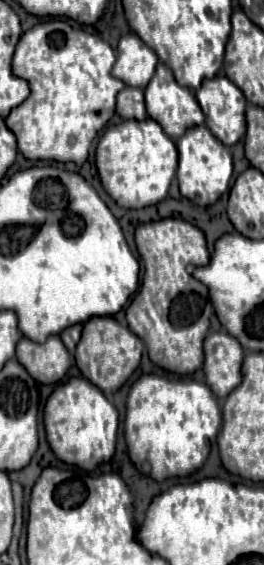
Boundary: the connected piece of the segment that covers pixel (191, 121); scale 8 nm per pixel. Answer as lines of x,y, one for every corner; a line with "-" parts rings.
158,63
158,69
156,69
150,85
146,85
146,89
144,89
144,97
146,97
146,111
148,111
148,115
154,121
158,121
162,125
162,129
172,139
178,139
188,129
204,123
204,113
202,113
202,109
198,109
196,93
192,89
188,89
188,87
178,85
174,75
172,75
172,71
164,63

